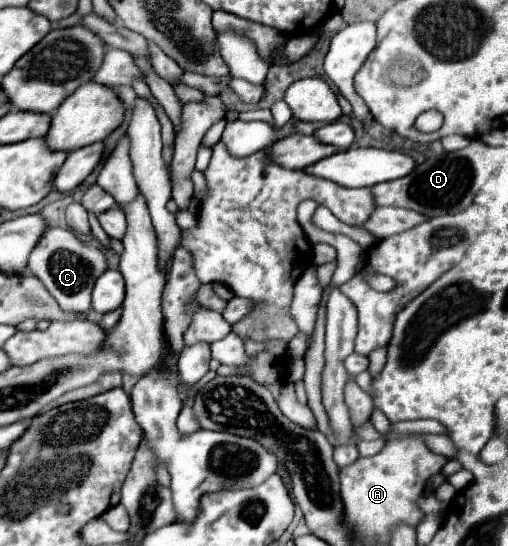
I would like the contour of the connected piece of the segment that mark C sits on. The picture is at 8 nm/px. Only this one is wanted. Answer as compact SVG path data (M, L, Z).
M45 229L39 243L29 255L29 271L41 279L45 289L55 297L65 313L85 315L91 309L91 289L97 277L107 269L105 255L99 249L83 245L69 229Z

